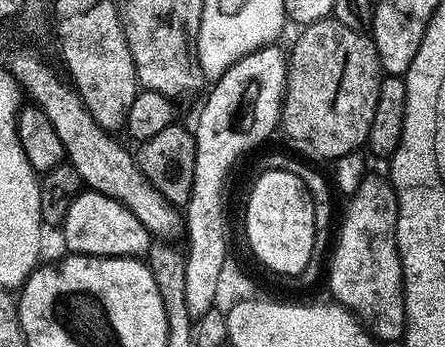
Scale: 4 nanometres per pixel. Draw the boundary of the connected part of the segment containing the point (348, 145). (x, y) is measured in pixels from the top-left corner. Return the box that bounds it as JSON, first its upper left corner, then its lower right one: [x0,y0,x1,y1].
[281,16,383,160]

